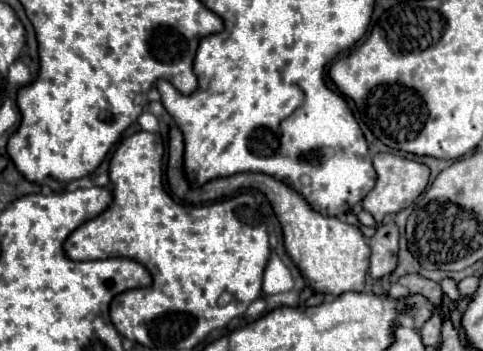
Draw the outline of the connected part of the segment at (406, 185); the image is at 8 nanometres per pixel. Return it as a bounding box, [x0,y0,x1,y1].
[362,153,430,223]

